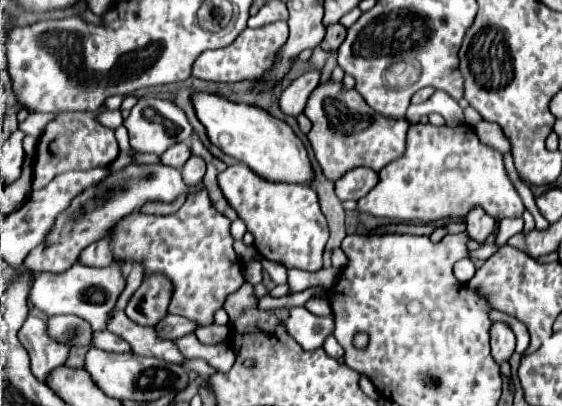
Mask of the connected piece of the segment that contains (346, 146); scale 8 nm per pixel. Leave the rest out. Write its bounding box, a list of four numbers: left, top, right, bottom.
[305,80,409,182]

